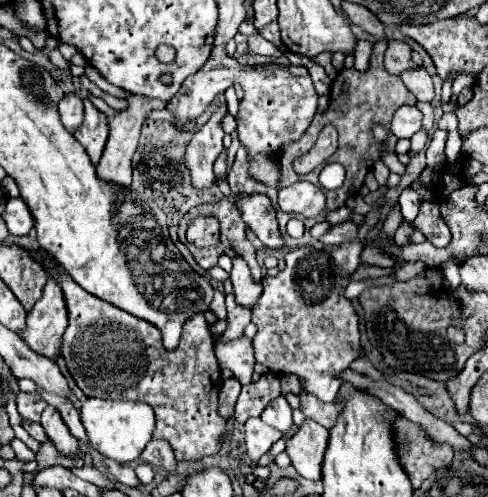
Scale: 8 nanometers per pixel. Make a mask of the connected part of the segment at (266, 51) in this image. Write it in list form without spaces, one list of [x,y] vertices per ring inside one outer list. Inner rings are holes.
[[[261,35],[248,38],[247,43],[249,50],[254,54],[264,56],[269,55],[271,57],[276,56],[276,58],[279,58],[282,55],[282,53],[277,48],[275,48],[272,43],[264,39]]]

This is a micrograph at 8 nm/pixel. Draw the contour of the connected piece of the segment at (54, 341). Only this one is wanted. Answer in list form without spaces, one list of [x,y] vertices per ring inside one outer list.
[[[50,268],[50,272],[54,272],[54,276],[48,278],[42,298],[28,312],[22,338],[34,352],[54,360],[60,348],[62,334],[68,326],[68,310],[58,282],[60,272],[56,268]]]

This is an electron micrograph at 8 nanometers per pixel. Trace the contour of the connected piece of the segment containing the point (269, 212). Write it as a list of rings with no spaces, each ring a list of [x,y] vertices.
[[[242,194],[240,212],[244,222],[254,230],[260,242],[268,248],[282,248],[282,236],[278,232],[276,210],[266,194]]]

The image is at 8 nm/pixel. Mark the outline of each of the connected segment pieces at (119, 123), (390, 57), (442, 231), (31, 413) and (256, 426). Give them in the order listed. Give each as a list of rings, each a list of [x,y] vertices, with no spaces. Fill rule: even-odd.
[[[128,96],[128,110],[126,112],[118,112],[114,114],[112,118],[108,118],[108,128],[110,128],[110,136],[108,136],[108,142],[106,142],[106,148],[104,148],[104,154],[96,166],[96,174],[100,180],[106,180],[106,182],[112,182],[116,186],[130,186],[132,182],[132,154],[136,150],[136,144],[138,144],[138,136],[140,136],[140,128],[144,124],[144,116],[146,112],[154,110],[154,108],[164,108],[166,104],[160,102],[160,100],[152,100],[152,98],[144,98],[144,96]]]
[[[386,40],[388,42],[388,50],[384,54],[384,68],[388,68],[390,74],[400,74],[400,70],[408,70],[408,68],[416,68],[416,64],[412,64],[410,60],[410,46],[400,42],[400,40]]]
[[[424,200],[420,204],[420,212],[414,221],[416,229],[422,230],[428,242],[432,242],[438,248],[444,248],[450,244],[450,230],[440,220],[439,203]]]
[[[20,392],[16,396],[16,404],[18,404],[18,412],[24,420],[32,420],[38,422],[40,414],[46,406],[46,402],[38,396],[38,394],[28,394],[28,392]]]
[[[248,418],[248,422],[244,424],[244,434],[246,434],[246,450],[252,464],[256,464],[270,450],[270,446],[282,438],[282,432],[270,428],[260,418]]]

